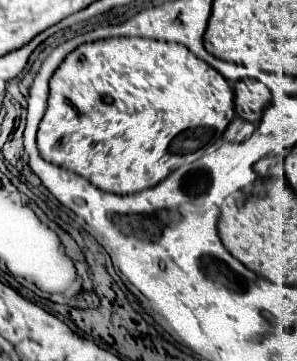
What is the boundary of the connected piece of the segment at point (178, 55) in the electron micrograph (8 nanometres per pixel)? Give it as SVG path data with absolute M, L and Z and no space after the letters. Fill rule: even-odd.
M112 37L80 45L54 71L48 109L38 129L38 151L48 163L74 171L102 191L128 195L154 187L174 167L184 165L186 155L216 143L232 117L234 95L226 79L180 43ZM106 97L112 101L106 103Z

